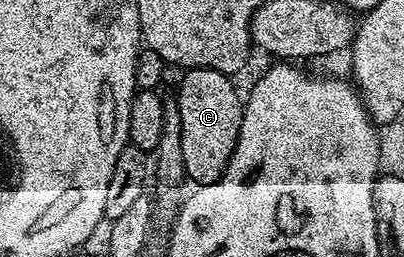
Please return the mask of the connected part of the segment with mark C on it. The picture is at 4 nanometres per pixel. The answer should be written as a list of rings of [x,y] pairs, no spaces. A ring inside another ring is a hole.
[[[195,68],[185,70],[182,75],[175,101],[179,108],[185,176],[190,183],[206,186],[223,176],[235,152],[241,127],[243,98],[237,95],[233,87],[234,79],[218,70]]]

